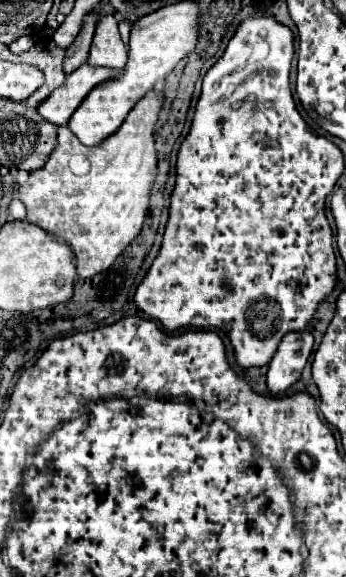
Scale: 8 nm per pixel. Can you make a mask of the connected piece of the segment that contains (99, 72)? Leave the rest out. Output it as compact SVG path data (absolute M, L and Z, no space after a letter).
M84 63L76 71L72 71L66 77L66 83L50 93L48 99L38 107L38 113L50 121L52 125L68 125L70 115L76 111L76 107L82 103L82 99L90 93L92 87L96 87L102 81L120 77L122 69L108 69L108 67L92 67Z

